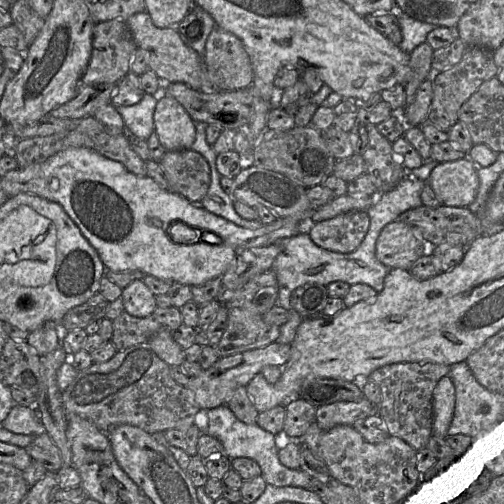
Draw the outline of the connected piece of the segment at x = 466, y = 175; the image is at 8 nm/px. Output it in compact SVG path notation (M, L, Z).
M468 156L438 163L427 182L448 207L469 207L475 202L479 189L478 171Z

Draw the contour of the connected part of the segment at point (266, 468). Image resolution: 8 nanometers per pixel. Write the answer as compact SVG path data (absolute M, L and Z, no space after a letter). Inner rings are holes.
M226 404L203 411L201 428L204 434L218 439L223 444L225 455L230 459L250 458L256 461L261 468L262 477L267 484L276 487L291 486L310 489L312 481L310 475L301 469L287 468L279 461L280 437L262 429L257 423L249 425L240 421Z

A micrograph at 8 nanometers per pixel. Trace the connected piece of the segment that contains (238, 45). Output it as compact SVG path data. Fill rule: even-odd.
M217 25L208 36L204 64L209 81L218 88L218 91L235 91L249 87L253 83L251 61L242 41Z

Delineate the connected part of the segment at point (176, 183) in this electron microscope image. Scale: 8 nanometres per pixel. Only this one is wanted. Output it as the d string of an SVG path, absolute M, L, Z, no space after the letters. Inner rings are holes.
M191 149L166 151L159 161L172 191L201 204L211 182L207 160Z

